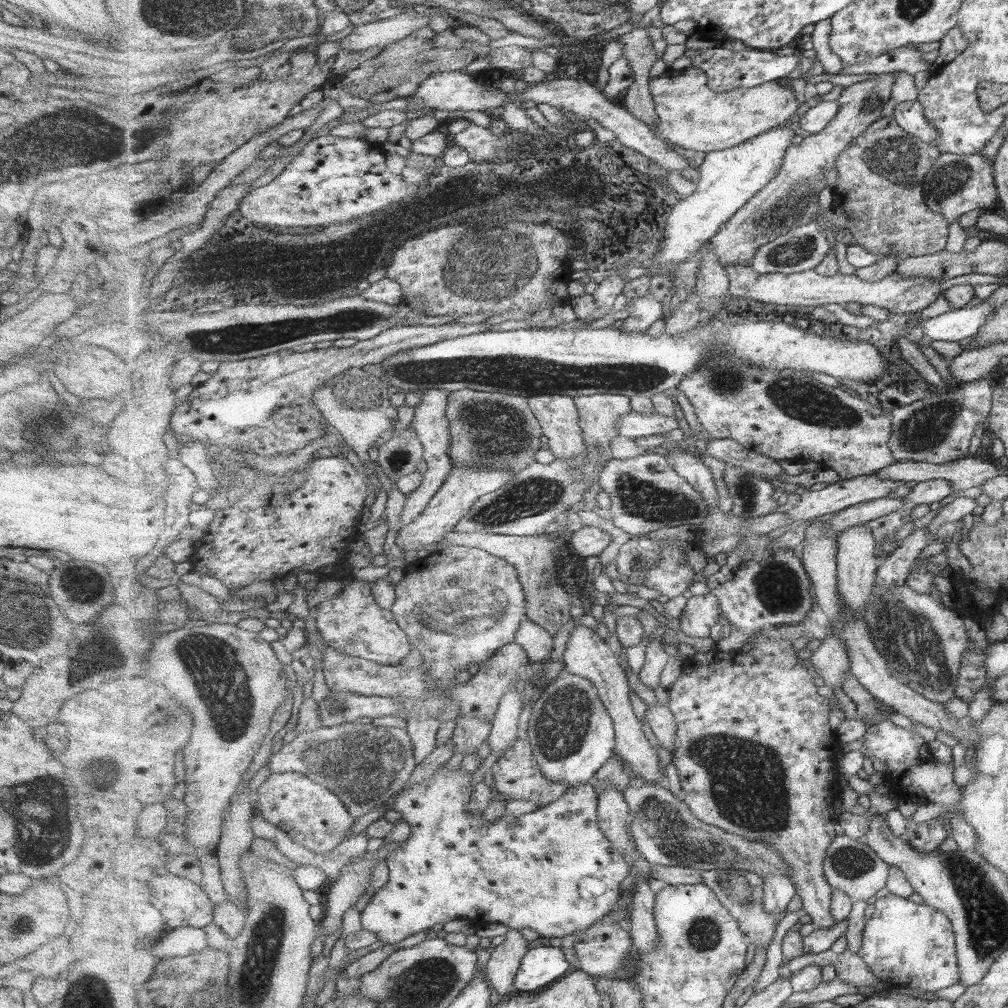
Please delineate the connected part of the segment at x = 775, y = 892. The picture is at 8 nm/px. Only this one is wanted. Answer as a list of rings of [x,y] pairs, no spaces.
[[[771,873],[765,879],[763,907],[769,913],[781,913],[798,894],[798,886],[789,875]]]

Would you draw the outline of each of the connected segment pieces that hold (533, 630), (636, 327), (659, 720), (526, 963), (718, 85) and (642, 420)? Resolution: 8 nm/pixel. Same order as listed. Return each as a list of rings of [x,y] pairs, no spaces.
[[[527,619],[522,623],[516,635],[531,661],[545,662],[555,650],[555,638],[539,624]]]
[[[648,292],[641,298],[634,298],[627,302],[632,311],[629,317],[624,320],[624,324],[619,328],[621,331],[633,333],[633,331],[645,331],[653,322],[663,319],[664,307],[661,301]]]
[[[656,701],[646,710],[646,721],[661,746],[669,749],[671,755],[675,754],[675,739],[677,739],[677,720],[669,706]]]
[[[534,946],[525,954],[514,986],[519,993],[542,991],[573,970],[561,948]]]
[[[747,47],[741,52],[729,48],[713,48],[700,52],[692,59],[692,67],[701,68],[708,77],[708,84],[715,92],[723,93],[735,90],[741,86],[754,88],[767,82],[785,79],[801,62],[801,54],[793,53],[791,56],[779,56],[774,51],[758,50]]]
[[[629,411],[617,421],[619,435],[627,438],[641,438],[642,436],[653,436],[661,432],[671,432],[679,428],[679,418],[671,414],[664,415],[655,411],[651,414]]]

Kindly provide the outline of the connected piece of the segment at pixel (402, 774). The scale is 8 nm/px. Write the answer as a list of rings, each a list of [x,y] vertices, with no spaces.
[[[361,720],[337,724],[343,725],[347,726],[347,732],[331,742],[313,744],[313,748],[306,743],[318,734],[317,729],[298,734],[268,757],[267,768],[270,775],[297,772],[322,784],[339,795],[339,800],[347,805],[351,815],[357,819],[372,812],[379,804],[391,802],[392,797],[413,777],[418,763],[412,738],[405,728],[375,726]]]

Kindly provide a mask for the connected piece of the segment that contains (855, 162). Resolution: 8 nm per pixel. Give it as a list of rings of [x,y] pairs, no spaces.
[[[894,114],[875,121],[852,146],[841,152],[837,160],[839,180],[834,186],[834,201],[827,212],[819,216],[821,230],[829,227],[833,232],[849,231],[857,245],[873,254],[925,256],[945,250],[949,242],[950,222],[943,213],[929,209],[925,200],[925,177],[929,168],[942,156],[937,147],[909,134],[899,126]]]

